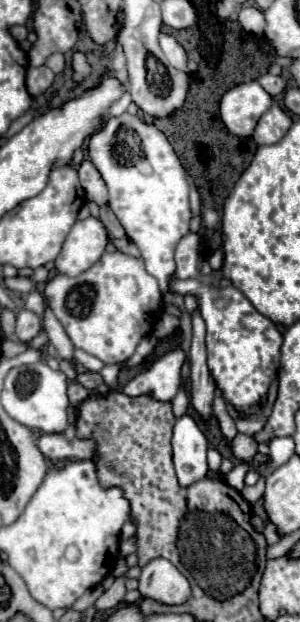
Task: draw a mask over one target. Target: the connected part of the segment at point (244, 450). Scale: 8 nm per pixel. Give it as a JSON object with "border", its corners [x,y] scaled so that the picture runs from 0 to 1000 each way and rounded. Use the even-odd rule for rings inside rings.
{"border":[[[787,696],[780,706],[753,709],[760,722],[773,725],[773,732],[793,738],[793,741],[813,741],[813,744],[840,744],[847,735],[860,732],[860,709],[847,699],[813,699],[813,696]]]}

